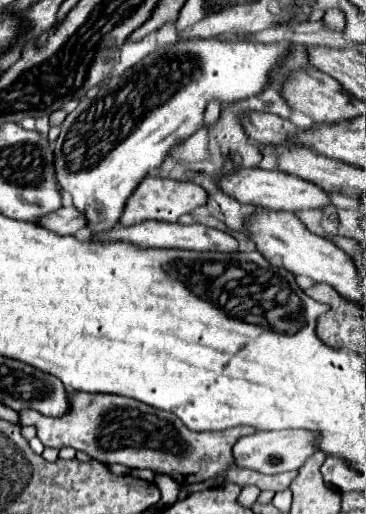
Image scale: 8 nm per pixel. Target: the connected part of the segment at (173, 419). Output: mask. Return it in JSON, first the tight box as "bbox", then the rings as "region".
{"bbox":[18,392,294,492],"region":[[[78,392],[72,396],[72,412],[68,412],[68,416],[62,418],[48,418],[48,416],[40,416],[38,412],[32,410],[24,410],[18,412],[20,414],[20,424],[32,424],[36,426],[36,436],[40,438],[40,442],[44,446],[62,450],[66,446],[78,450],[78,452],[86,452],[90,458],[110,466],[110,464],[122,464],[128,468],[148,468],[152,472],[160,472],[160,474],[168,474],[172,476],[180,486],[188,486],[188,484],[196,484],[196,482],[204,482],[204,480],[212,480],[218,476],[224,476],[224,480],[238,484],[240,488],[244,486],[258,486],[260,490],[272,490],[272,492],[280,492],[284,488],[288,488],[288,474],[294,472],[284,472],[284,474],[260,474],[248,468],[240,468],[234,464],[234,456],[232,456],[232,444],[248,434],[248,432],[256,432],[254,428],[228,428],[222,432],[192,432],[188,430],[178,416],[172,416],[172,412],[160,412],[156,408],[148,408],[146,404],[140,404],[138,400],[128,400],[124,396],[112,396],[112,394],[86,394],[86,392]]]}

